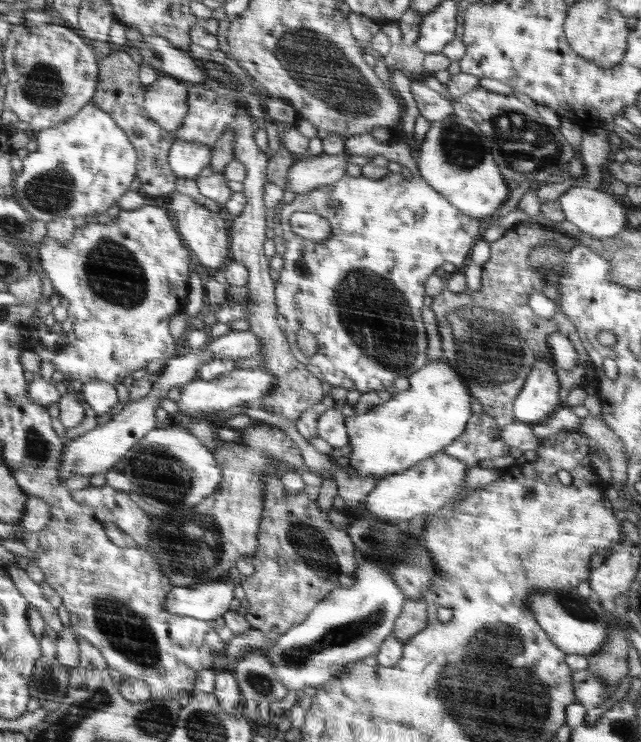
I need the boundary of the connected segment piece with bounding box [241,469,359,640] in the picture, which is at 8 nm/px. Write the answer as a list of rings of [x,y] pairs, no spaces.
[[[274,469],[264,475],[266,493],[263,496],[263,510],[258,526],[256,553],[250,556],[254,574],[242,578],[242,587],[248,600],[248,614],[245,619],[252,627],[260,629],[276,640],[293,626],[300,624],[312,609],[334,588],[352,587],[359,570],[359,555],[347,534],[347,530],[335,528],[326,513],[321,512],[319,504],[308,498],[307,491],[286,494],[280,474]]]

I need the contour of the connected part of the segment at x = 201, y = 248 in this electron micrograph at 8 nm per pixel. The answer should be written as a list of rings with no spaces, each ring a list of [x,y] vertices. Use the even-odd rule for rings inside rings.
[[[175,191],[170,196],[172,201],[169,208],[173,210],[171,217],[174,219],[181,238],[191,250],[192,256],[212,274],[223,269],[230,261],[232,251],[231,248],[228,248],[229,223],[220,217],[219,212],[210,211],[188,195]]]

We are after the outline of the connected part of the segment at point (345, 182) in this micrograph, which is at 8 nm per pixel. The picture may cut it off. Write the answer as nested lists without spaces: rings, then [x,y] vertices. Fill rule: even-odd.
[[[394,170],[390,175],[374,180],[374,178],[365,178],[364,176],[347,176],[338,179],[338,181],[318,187],[314,190],[298,193],[294,200],[286,203],[277,209],[277,226],[278,232],[286,240],[285,254],[283,255],[284,265],[279,271],[279,281],[275,283],[275,304],[277,305],[278,326],[285,334],[286,340],[289,342],[292,354],[298,359],[298,362],[312,364],[318,366],[324,380],[333,386],[342,386],[348,390],[359,390],[362,394],[370,390],[393,390],[393,382],[396,378],[404,376],[410,377],[414,372],[418,371],[420,367],[426,365],[428,361],[428,337],[426,336],[426,328],[422,321],[421,311],[424,298],[424,283],[428,276],[434,274],[434,270],[438,268],[438,264],[448,264],[452,268],[463,267],[468,263],[469,253],[478,238],[482,235],[483,227],[477,218],[471,217],[466,213],[458,210],[446,197],[434,190],[424,179],[420,176],[414,176],[407,180],[400,174],[399,171]],[[314,211],[318,215],[328,219],[332,225],[332,236],[326,240],[314,242],[310,239],[298,236],[292,232],[290,217],[294,212],[308,212]],[[298,330],[308,330],[317,341],[318,351],[312,356],[306,356],[296,342]]]

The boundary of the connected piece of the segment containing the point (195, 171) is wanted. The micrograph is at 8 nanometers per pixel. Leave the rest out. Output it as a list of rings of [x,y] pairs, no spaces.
[[[175,140],[168,153],[168,165],[179,179],[196,180],[200,172],[211,164],[212,148],[198,142]]]

